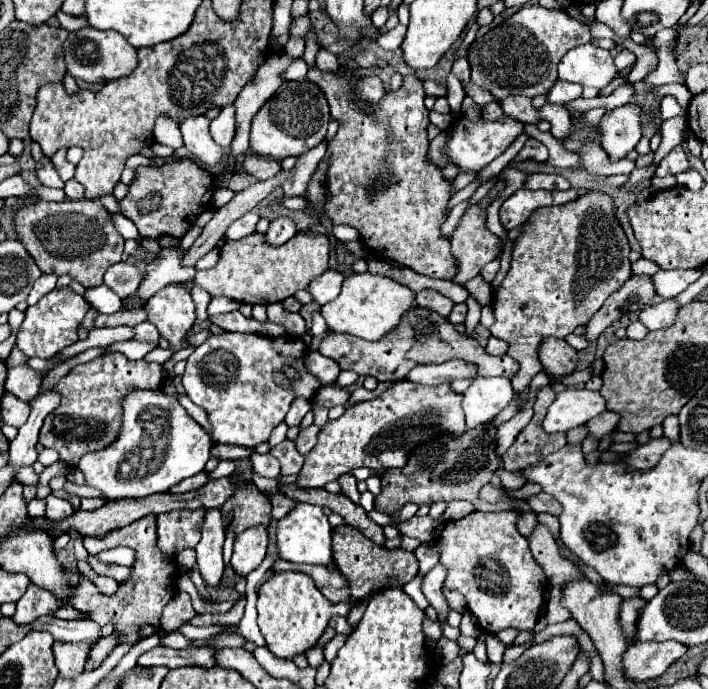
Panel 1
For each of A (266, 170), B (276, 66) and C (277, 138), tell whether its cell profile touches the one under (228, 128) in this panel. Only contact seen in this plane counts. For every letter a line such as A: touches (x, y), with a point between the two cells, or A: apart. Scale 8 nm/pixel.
A: apart
B: touches (235, 125)
C: apart

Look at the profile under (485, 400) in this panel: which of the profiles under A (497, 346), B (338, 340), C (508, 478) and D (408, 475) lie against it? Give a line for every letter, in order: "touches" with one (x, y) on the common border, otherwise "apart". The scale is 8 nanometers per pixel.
A: apart
B: touches (493, 376)
C: apart
D: touches (479, 425)

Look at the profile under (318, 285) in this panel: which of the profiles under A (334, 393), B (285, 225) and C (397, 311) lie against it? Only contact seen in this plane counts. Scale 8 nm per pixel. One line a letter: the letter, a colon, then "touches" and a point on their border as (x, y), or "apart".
A: apart
B: apart
C: touches (337, 295)

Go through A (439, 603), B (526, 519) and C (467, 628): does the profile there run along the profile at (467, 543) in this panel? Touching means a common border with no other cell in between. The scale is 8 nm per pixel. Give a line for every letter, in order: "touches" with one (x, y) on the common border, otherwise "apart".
A: touches (445, 570)
B: touches (517, 525)
C: touches (475, 619)

